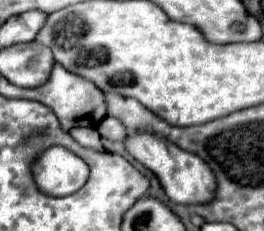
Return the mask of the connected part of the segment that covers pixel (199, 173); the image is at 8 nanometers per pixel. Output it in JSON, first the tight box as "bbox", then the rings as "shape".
{"bbox":[124,132,216,204],"shape":[[[150,132],[128,136],[124,144],[126,144],[128,152],[142,166],[146,166],[150,172],[156,174],[156,178],[160,180],[160,186],[164,188],[170,202],[174,202],[174,204],[204,204],[214,198],[216,178],[214,178],[212,170],[208,168],[208,164],[204,160],[200,160],[198,156],[194,156],[194,154],[174,146],[166,138],[154,136]]]}

